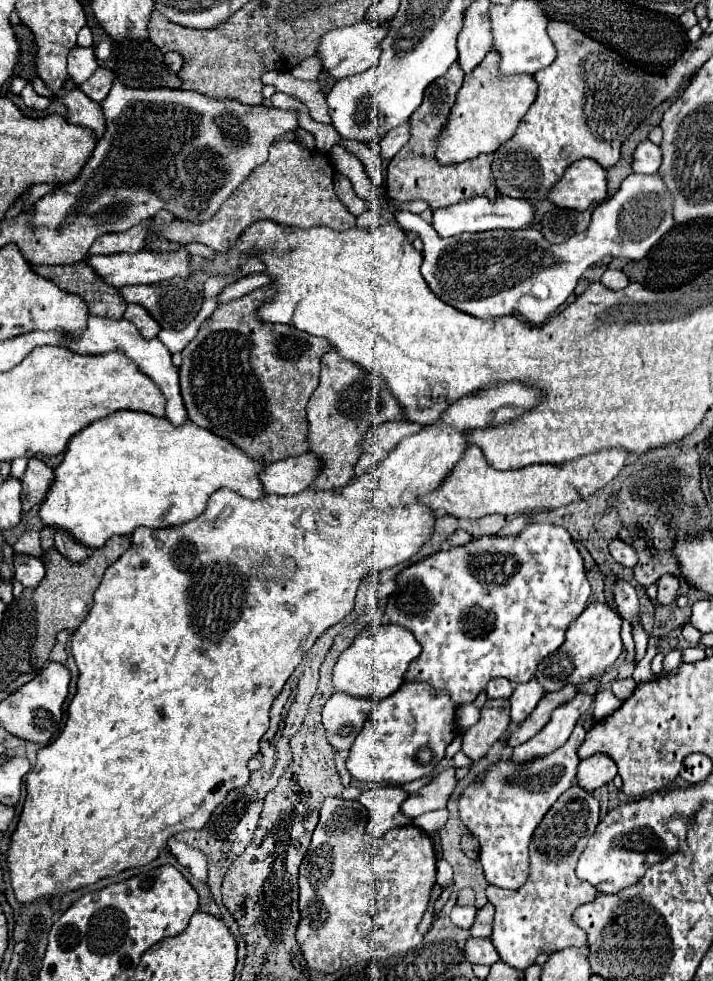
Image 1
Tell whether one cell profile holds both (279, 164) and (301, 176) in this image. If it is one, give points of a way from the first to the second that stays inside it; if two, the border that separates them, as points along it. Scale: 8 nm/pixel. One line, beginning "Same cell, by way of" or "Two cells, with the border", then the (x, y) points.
Same cell, by way of (287, 169)

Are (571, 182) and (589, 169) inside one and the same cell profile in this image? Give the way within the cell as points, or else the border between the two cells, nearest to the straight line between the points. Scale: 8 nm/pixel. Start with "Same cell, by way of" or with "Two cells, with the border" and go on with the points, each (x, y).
Same cell, by way of (575, 182)

